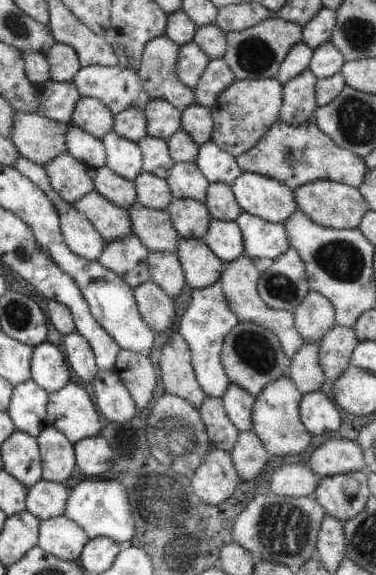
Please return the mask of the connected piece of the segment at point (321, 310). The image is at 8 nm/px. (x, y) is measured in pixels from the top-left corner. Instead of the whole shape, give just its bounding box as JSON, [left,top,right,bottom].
[292,288,335,344]

